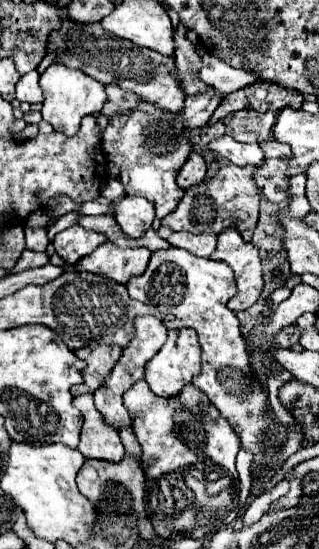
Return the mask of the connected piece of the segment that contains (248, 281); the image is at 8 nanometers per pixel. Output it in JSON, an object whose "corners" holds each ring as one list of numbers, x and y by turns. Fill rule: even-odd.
{"corners":[[226,229,218,235,218,245,210,259,224,261,234,271,238,291,228,301,228,309,236,313,252,307,258,301,264,285,258,249,252,243,246,243,236,229]]}

